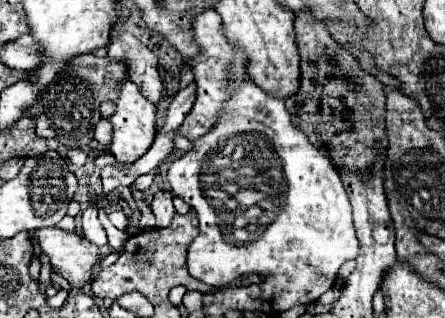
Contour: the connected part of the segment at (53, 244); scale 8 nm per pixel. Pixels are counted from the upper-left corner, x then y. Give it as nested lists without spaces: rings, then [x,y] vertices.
[[[40,229],[34,233],[42,251],[50,257],[50,263],[60,275],[72,285],[72,289],[80,289],[86,283],[92,283],[98,273],[92,269],[100,265],[100,247],[90,243],[86,237],[76,233],[66,233],[62,229]]]

